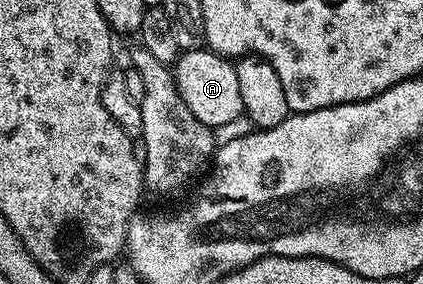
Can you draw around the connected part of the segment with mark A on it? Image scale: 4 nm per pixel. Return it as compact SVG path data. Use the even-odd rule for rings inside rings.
M208 47L186 49L178 56L175 62L175 82L183 103L187 103L187 107L191 107L195 119L199 119L204 125L216 127L223 123L231 123L231 119L239 119L245 112L243 98L239 95L239 75L236 64L232 60L222 57L220 53L214 53Z

